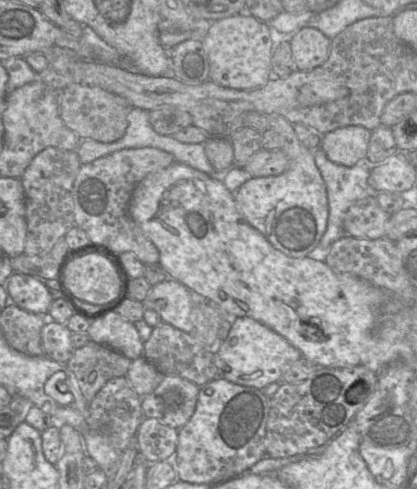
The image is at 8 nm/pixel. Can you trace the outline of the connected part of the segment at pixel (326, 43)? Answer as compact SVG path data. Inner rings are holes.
M302 28L288 38L296 70L312 70L329 57L331 40L315 28Z

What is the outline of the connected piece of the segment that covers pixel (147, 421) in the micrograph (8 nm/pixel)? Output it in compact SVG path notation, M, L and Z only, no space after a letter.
M144 417L136 433L140 457L147 463L166 460L176 451L178 429L156 418Z

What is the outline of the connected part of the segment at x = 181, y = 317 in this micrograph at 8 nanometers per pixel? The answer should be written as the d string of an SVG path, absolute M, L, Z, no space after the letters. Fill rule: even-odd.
M167 278L153 285L142 303L146 309L155 310L162 322L185 332L194 332L191 293L179 281Z

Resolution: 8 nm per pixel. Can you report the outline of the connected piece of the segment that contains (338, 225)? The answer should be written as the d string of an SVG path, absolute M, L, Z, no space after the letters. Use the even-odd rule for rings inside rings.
M320 147L314 150L313 153L315 164L319 169L326 185L328 199L328 221L326 231L323 234L318 246L312 250L307 257L326 262L325 260L331 245L338 239L347 235L343 227L343 218L347 209L357 200L373 195L374 193L368 185L368 178L372 164L365 157L364 159L358 161L354 166L346 167L330 161Z

